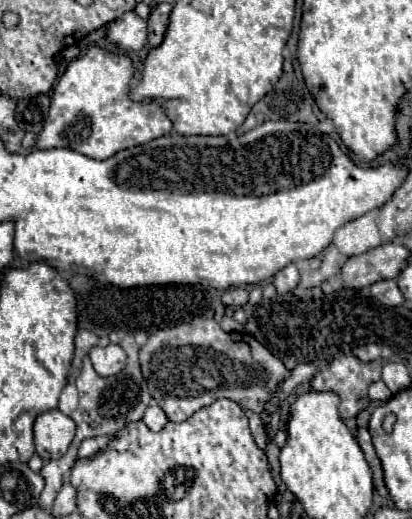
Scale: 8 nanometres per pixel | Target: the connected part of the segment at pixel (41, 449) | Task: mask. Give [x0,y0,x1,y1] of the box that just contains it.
[33,409,75,459]

